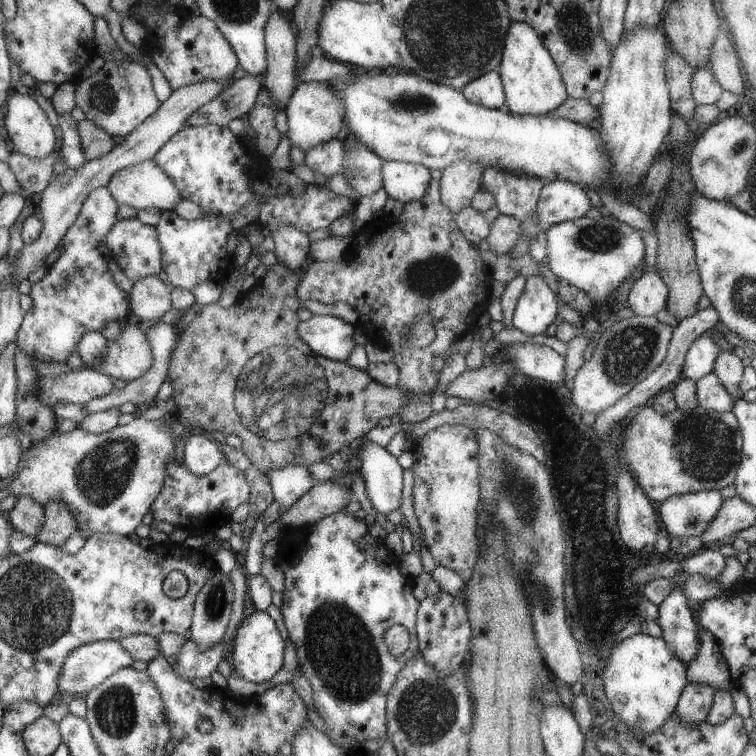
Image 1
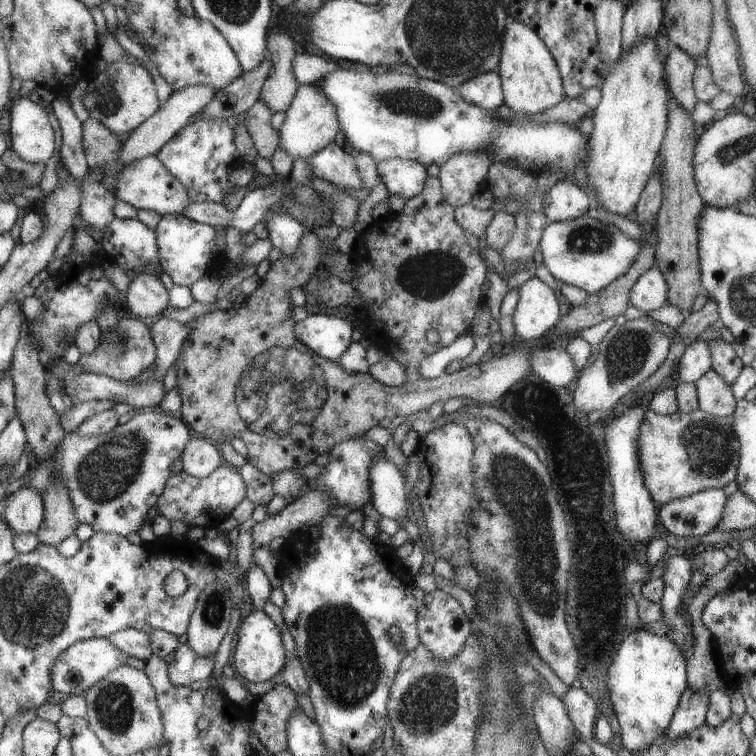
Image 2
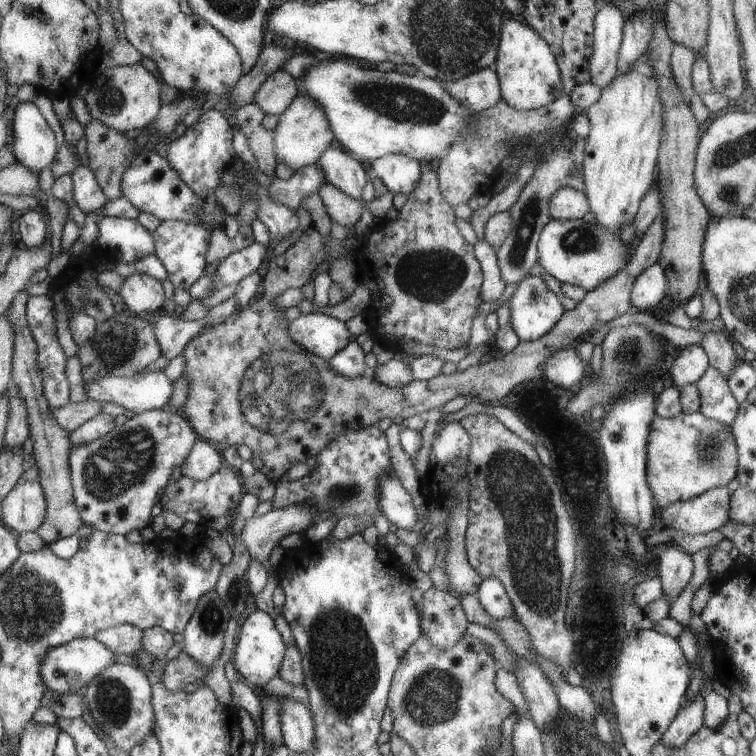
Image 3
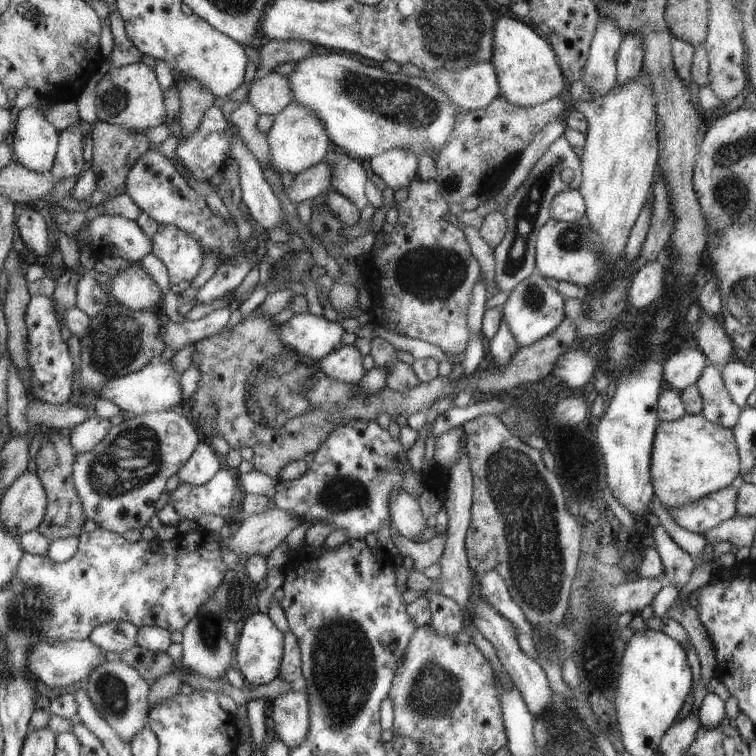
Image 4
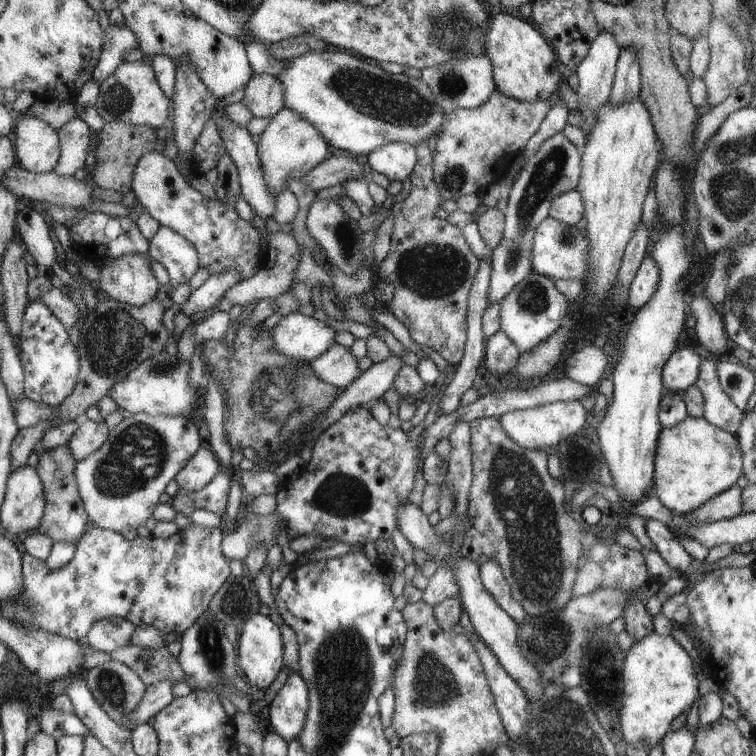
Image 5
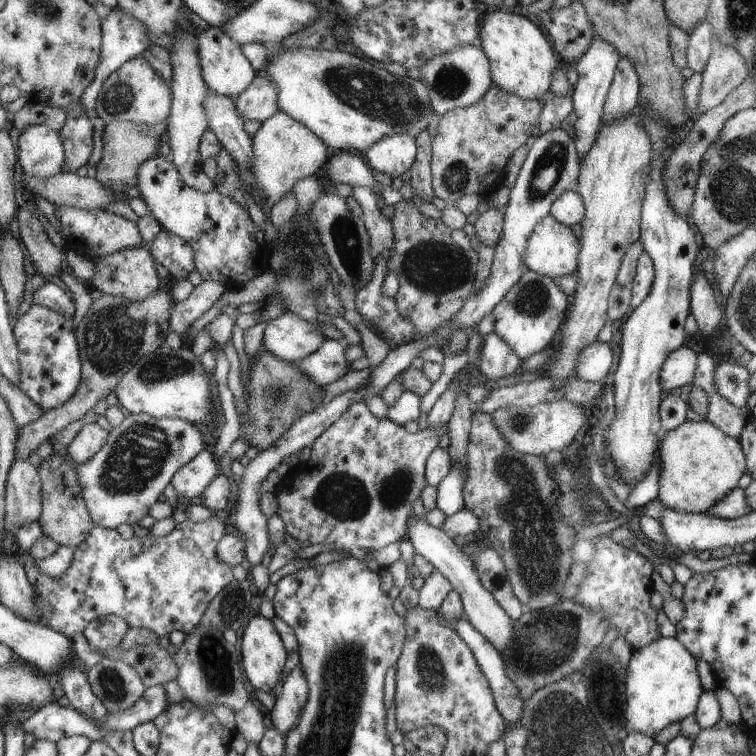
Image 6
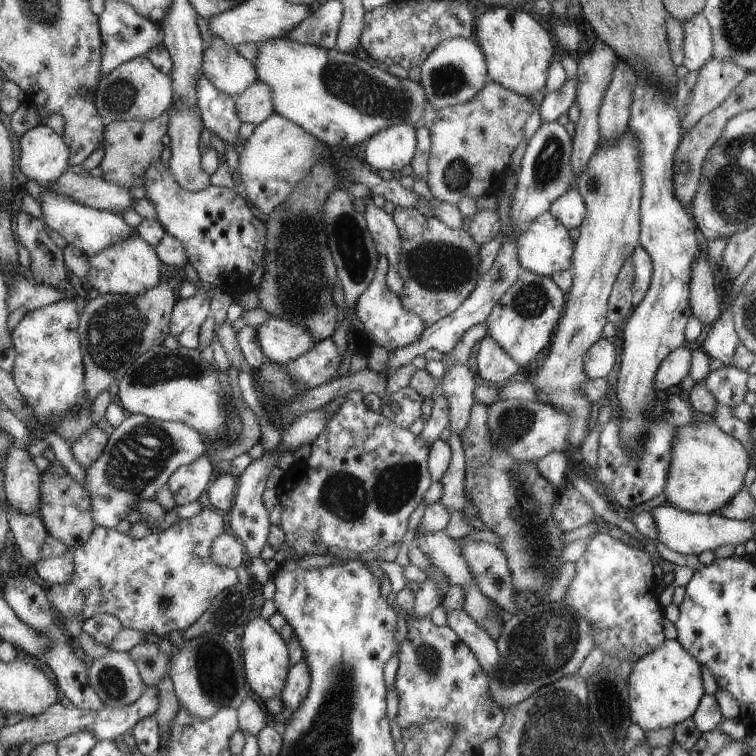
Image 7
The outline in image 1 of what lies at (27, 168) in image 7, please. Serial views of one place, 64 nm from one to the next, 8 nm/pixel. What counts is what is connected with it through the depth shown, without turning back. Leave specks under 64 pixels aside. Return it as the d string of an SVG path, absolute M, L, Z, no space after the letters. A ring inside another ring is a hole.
M12 92L6 100L6 105L3 122L5 132L12 142L11 150L32 159L40 159L53 151L55 146L53 128L33 96Z

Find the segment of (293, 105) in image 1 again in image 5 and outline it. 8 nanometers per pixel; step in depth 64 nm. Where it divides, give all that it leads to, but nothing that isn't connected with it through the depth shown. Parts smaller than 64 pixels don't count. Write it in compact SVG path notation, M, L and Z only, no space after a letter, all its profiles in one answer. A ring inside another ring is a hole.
M285 106L270 117L268 125L254 139L263 176L269 190L274 194L274 199L276 192L285 188L285 180L300 179L310 168L317 167L331 152L322 134L307 119Z

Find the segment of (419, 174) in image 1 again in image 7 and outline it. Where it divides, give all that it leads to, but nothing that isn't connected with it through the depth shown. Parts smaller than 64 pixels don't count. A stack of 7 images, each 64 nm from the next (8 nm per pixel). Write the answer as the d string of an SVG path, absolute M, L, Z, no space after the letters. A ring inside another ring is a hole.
M393 124L389 128L379 128L371 138L367 138L363 160L372 171L400 170L409 165L415 152L415 132L407 124Z

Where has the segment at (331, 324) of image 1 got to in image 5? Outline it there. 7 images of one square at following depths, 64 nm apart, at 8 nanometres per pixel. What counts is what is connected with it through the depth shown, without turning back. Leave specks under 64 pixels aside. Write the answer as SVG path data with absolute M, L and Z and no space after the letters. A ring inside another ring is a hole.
M299 312L285 315L270 333L276 351L303 360L317 359L335 344L336 338L335 330L331 330L325 322Z

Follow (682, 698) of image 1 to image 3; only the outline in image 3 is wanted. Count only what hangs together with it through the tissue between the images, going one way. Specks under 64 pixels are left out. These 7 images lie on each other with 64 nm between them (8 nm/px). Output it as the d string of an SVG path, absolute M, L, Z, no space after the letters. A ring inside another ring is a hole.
M700 696L684 701L671 720L660 743L667 748L679 748L703 725L703 699Z

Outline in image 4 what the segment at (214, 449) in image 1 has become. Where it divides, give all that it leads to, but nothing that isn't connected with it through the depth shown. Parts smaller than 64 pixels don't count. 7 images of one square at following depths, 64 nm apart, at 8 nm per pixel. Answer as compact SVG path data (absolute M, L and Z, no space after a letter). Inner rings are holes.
M205 439L198 442L193 454L176 472L181 483L202 485L224 465L222 458Z

